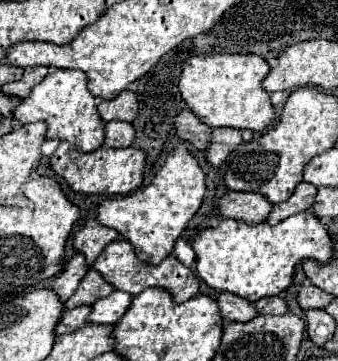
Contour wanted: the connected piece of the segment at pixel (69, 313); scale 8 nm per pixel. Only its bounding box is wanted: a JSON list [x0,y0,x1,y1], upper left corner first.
[58,306,90,334]

